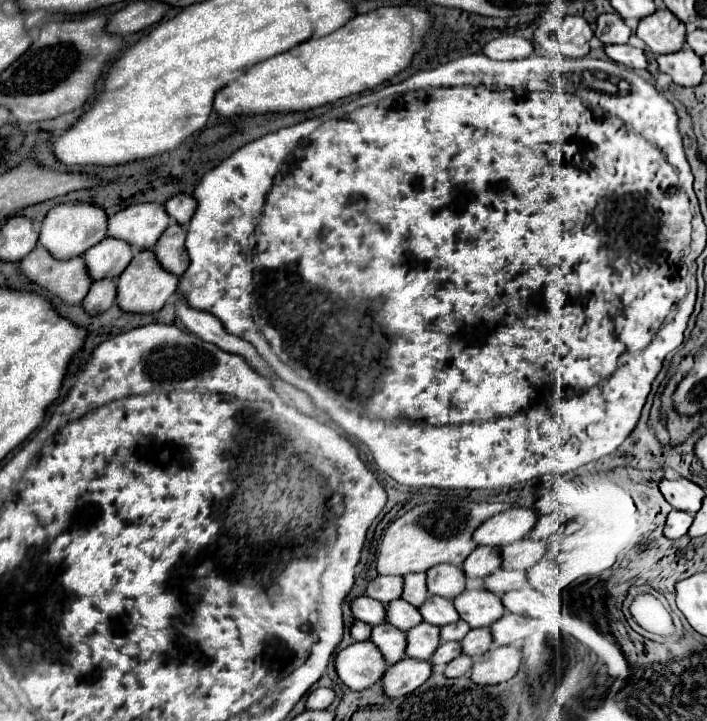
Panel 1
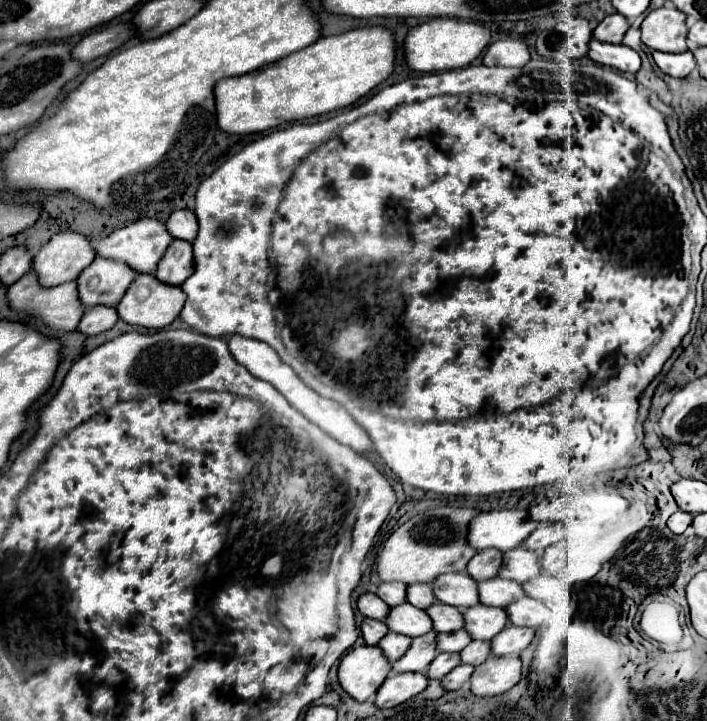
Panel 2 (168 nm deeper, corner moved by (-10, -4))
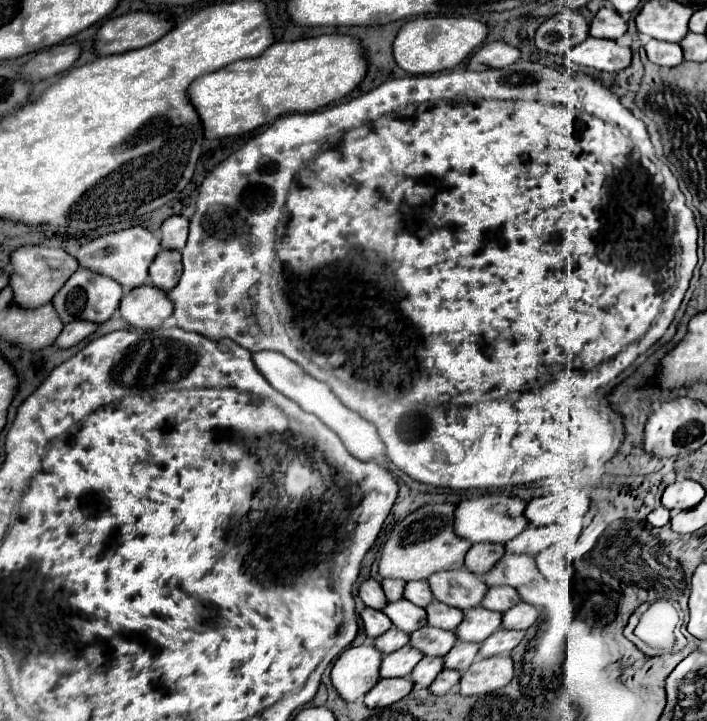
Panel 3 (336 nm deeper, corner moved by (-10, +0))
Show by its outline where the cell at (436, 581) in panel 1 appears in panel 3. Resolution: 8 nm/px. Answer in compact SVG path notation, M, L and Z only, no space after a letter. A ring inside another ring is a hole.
M466 568L432 574L428 584L430 584L436 600L440 600L448 606L454 606L458 610L476 608L488 590L488 586Z

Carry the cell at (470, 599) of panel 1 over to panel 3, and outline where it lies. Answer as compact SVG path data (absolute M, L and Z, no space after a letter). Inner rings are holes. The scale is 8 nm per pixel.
M476 606L472 610L464 612L464 620L456 628L458 640L464 642L484 642L490 634L494 634L500 628L502 614L486 610L482 606Z

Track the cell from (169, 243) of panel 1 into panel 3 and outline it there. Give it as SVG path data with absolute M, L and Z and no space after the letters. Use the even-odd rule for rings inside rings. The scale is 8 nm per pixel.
M160 250L158 256L154 258L148 274L150 274L152 286L156 286L164 292L170 292L178 284L180 274L182 274L182 256L180 256L180 252Z

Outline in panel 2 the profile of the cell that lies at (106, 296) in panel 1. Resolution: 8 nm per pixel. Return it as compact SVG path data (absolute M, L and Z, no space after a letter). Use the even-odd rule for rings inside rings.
M98 304L98 306L92 306L90 310L86 310L86 314L82 316L82 320L78 324L78 330L88 336L100 334L100 332L112 328L116 320L118 320L118 314L116 314L114 306Z

